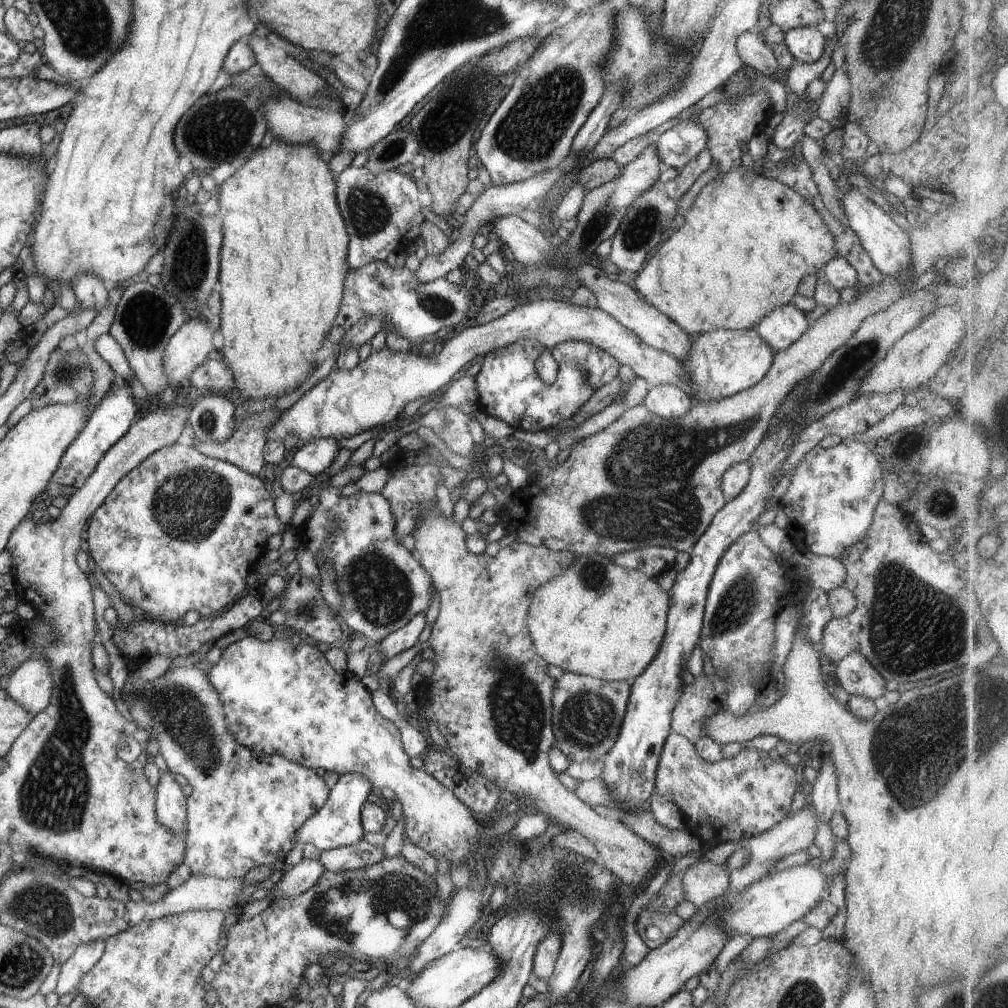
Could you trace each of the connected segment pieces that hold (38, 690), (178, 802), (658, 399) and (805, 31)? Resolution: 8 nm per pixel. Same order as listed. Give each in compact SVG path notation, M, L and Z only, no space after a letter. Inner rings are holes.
M34 656L32 660L22 664L11 674L5 686L10 698L24 706L32 716L36 716L50 704L52 688L54 682L50 666L40 656Z
M169 770L162 772L158 787L155 789L156 818L163 827L175 835L186 834L187 797L176 782L176 775Z
M660 385L649 388L642 404L656 416L672 420L685 415L693 402L691 396L683 390Z
M812 26L792 28L784 34L783 43L796 63L814 63L826 50L827 38Z

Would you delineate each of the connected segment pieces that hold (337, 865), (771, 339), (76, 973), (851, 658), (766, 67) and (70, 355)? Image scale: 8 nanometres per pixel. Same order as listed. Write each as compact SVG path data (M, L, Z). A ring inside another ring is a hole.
M360 840L351 846L323 851L319 862L326 871L339 872L362 869L378 863L381 859L384 859L384 847L378 848Z
M792 302L772 310L755 328L755 332L776 354L789 348L808 330L812 321Z
M95 940L80 944L61 966L55 992L62 996L76 990L82 977L100 960L105 941Z
M848 652L832 671L835 684L842 686L849 695L858 694L875 701L886 694L887 681L860 652Z
M744 32L737 38L737 53L743 60L743 65L764 74L765 76L776 76L782 78L785 83L787 72L778 64L770 44L765 43L764 38L758 32Z
M78 348L72 352L54 350L50 354L42 381L36 386L31 397L33 408L45 408L50 404L74 404L78 398L91 394L93 371L86 354Z

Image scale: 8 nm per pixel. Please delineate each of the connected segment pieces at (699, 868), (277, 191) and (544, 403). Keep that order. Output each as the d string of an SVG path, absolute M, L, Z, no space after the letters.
M706 858L686 868L682 878L684 898L697 909L701 909L717 897L722 897L728 886L729 871L724 865L714 864Z
M273 138L268 148L264 148L260 154L250 158L238 172L230 176L222 184L220 192L221 218L226 226L224 230L224 254L221 253L219 264L219 280L222 311L220 319L217 319L217 327L224 338L224 346L221 352L230 372L234 374L236 388L245 399L275 401L284 394L290 394L296 388L304 384L319 365L322 358L321 351L327 343L328 331L334 326L334 319L338 316L339 308L344 294L344 283L350 268L347 263L347 248L349 245L349 234L336 202L336 181L329 168L329 157L319 151L314 145L289 145L284 141Z
M522 339L504 348L489 352L481 358L482 365L474 377L480 408L492 418L499 418L512 426L514 430L529 430L533 432L549 431L570 418L601 386L617 376L621 364L610 356L604 349L595 344L585 343L583 340L566 340L551 348L552 356L559 364L556 380L547 385L535 369L536 359L544 352L545 346L532 339Z

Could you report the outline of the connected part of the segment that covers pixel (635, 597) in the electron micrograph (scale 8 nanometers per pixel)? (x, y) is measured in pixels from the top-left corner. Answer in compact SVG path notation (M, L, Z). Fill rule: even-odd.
M576 554L561 575L534 591L526 624L536 652L549 665L632 684L661 647L668 611L669 593L660 588L656 578L624 568L609 556Z

